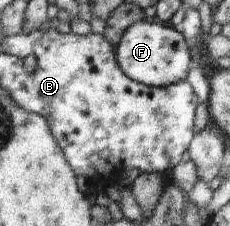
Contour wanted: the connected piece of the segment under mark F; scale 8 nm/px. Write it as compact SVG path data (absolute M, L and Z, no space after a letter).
M143 20L135 22L124 31L113 52L118 67L132 81L146 86L167 87L187 79L191 67L187 44L179 28Z

